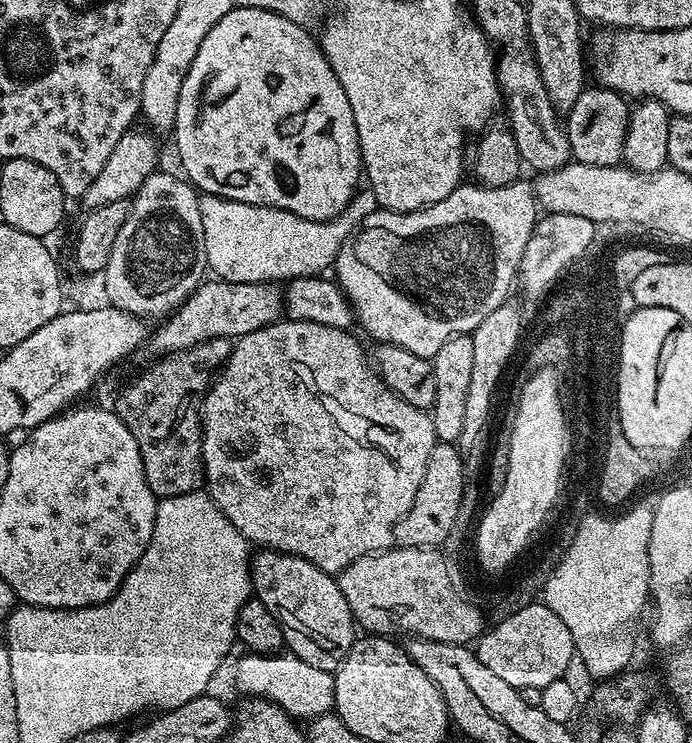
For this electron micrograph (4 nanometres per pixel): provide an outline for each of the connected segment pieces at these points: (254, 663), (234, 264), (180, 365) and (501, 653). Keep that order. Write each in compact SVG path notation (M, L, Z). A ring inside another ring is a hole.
M289 652L272 653L268 656L244 654L236 664L234 680L245 697L269 700L296 720L311 720L335 709L335 675L316 666L307 665Z
M360 190L348 203L343 214L326 222L298 218L298 214L290 214L281 208L267 208L237 200L224 200L220 196L207 194L200 196L200 209L209 269L221 279L266 284L296 280L299 276L318 276L325 271L323 268L331 269L335 265L338 250L342 250L342 246L355 233L360 223L378 210L378 205L376 196L371 190Z
M210 338L184 352L157 359L153 368L121 390L114 403L116 415L138 442L146 482L158 498L200 492L205 487L200 456L202 405L216 373L230 358L232 346L229 338Z
M543 602L525 604L507 613L505 620L489 627L475 641L474 651L478 662L498 674L502 682L510 682L510 686L522 689L526 686L545 688L550 682L563 680L569 675L568 667L576 656L576 643L562 623L562 618L554 614ZM492 628L492 629L491 629Z

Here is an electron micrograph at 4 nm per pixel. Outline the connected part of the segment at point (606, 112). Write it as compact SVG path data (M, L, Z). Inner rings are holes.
M585 87L573 108L566 114L566 131L572 160L586 166L617 166L624 158L630 104L612 88L595 87Z

